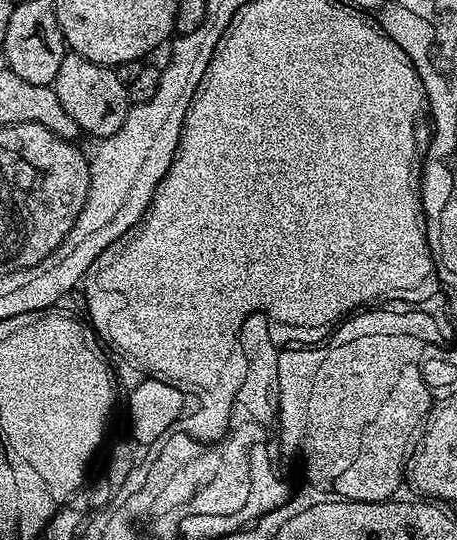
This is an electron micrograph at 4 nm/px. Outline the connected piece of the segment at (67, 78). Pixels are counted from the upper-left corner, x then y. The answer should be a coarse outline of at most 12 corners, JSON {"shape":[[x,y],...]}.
{"shape":[[72,50],[51,86],[82,133],[115,134],[131,107],[112,67]]}

